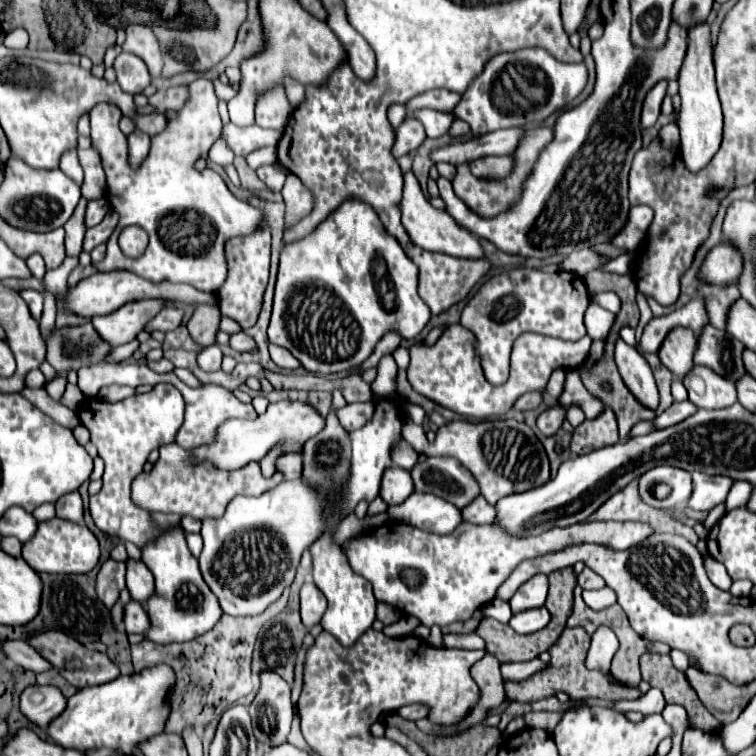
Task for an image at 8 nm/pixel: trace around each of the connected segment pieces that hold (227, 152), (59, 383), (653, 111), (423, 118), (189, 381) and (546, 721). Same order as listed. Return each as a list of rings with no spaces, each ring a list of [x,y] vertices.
[[[219,137],[208,152],[208,159],[221,167],[230,164],[234,160],[234,153],[230,150],[224,139]]]
[[[54,378],[54,380],[50,380],[50,382],[46,384],[46,392],[48,392],[48,396],[50,396],[52,400],[56,400],[56,402],[62,400],[62,396],[64,396],[64,388],[66,388],[66,378]]]
[[[658,82],[646,96],[644,106],[642,106],[642,128],[650,128],[656,124],[660,116],[660,104],[666,96],[666,86],[668,82]]]
[[[422,108],[422,110],[416,110],[412,112],[412,116],[424,126],[426,134],[430,138],[438,138],[442,134],[448,132],[454,116],[448,114],[448,112],[438,112],[438,110],[430,110],[430,108]]]
[[[175,368],[174,373],[181,381],[183,381],[185,384],[187,384],[190,387],[195,388],[202,386],[201,382],[196,377],[194,377],[192,372],[190,372],[187,369]]]
[[[530,712],[530,714],[524,714],[526,718],[526,726],[528,728],[540,728],[540,730],[546,730],[546,732],[552,732],[554,726],[558,724],[558,718],[562,716],[562,712]]]

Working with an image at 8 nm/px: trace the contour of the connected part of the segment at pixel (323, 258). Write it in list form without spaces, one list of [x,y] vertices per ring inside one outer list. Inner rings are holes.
[[[348,200],[310,236],[284,246],[268,340],[290,350],[308,372],[326,376],[358,368],[374,352],[374,346],[386,332],[396,332],[406,342],[416,340],[430,316],[426,302],[418,294],[418,266],[406,256],[400,242],[384,230],[378,214],[368,204]]]

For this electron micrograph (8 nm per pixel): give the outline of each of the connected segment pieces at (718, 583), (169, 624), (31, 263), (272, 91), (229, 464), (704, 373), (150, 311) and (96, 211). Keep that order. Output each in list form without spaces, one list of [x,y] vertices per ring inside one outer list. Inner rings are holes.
[[[708,556],[708,562],[704,562],[704,566],[706,566],[706,572],[708,572],[708,578],[712,580],[712,584],[714,584],[716,588],[728,590],[728,588],[732,586],[732,580],[730,580],[724,564],[720,564],[720,562],[716,562],[716,560],[712,560],[712,558]]]
[[[172,530],[160,536],[156,542],[148,544],[142,550],[142,562],[150,568],[156,580],[154,598],[146,602],[146,612],[150,616],[150,630],[146,634],[148,640],[168,644],[168,642],[184,642],[194,640],[200,634],[212,630],[216,622],[222,618],[222,610],[218,600],[214,598],[208,584],[202,580],[198,558],[186,546],[186,538],[180,530]]]
[[[32,254],[28,260],[26,260],[30,272],[36,278],[42,278],[44,272],[46,272],[46,266],[44,266],[44,258],[40,254]]]
[[[274,86],[258,94],[256,100],[256,124],[263,128],[273,126],[282,131],[292,115],[292,104],[282,86]]]
[[[276,402],[270,404],[266,414],[258,416],[256,420],[248,422],[248,420],[226,420],[216,436],[216,442],[212,442],[212,446],[200,446],[196,450],[192,450],[196,454],[196,458],[204,458],[210,460],[212,464],[216,464],[222,470],[238,470],[244,468],[250,462],[260,462],[262,456],[276,444],[284,442],[286,452],[300,452],[302,444],[312,438],[314,434],[318,434],[324,428],[324,418],[308,404],[302,402]]]
[[[694,366],[688,378],[684,378],[684,386],[690,394],[690,402],[698,408],[720,410],[738,402],[734,382],[720,378],[720,374],[704,366]]]
[[[162,300],[128,302],[108,316],[92,318],[92,326],[110,348],[132,342],[136,334],[162,310]]]
[[[98,198],[98,200],[90,200],[88,202],[88,208],[86,208],[86,228],[92,228],[96,224],[102,222],[102,218],[106,216],[108,212],[108,200],[106,198]]]

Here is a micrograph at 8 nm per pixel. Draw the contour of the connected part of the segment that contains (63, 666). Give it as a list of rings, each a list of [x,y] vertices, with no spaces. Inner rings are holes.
[[[54,630],[52,632],[44,632],[44,634],[38,634],[38,636],[30,638],[28,642],[76,688],[106,684],[106,682],[110,682],[110,680],[120,676],[118,666],[106,654],[88,650],[86,646],[82,646],[80,642],[76,642],[72,636],[68,636],[64,632],[54,632]]]

